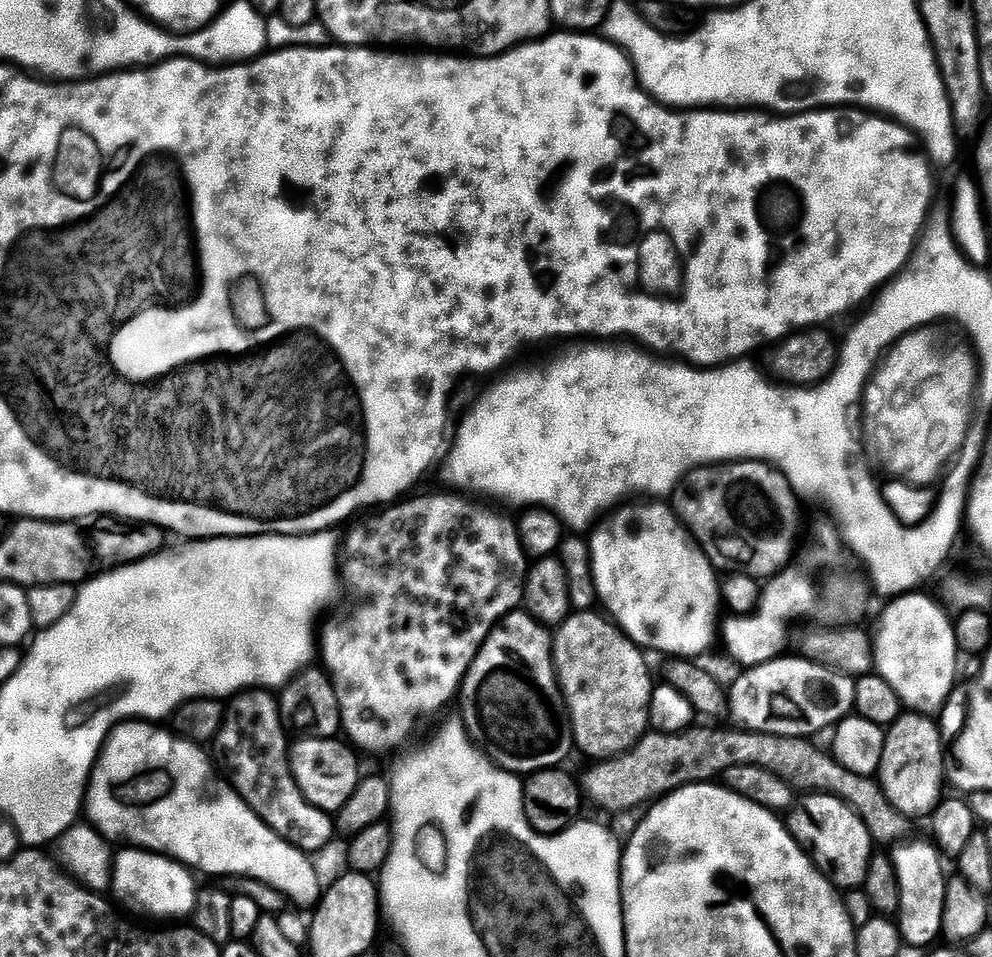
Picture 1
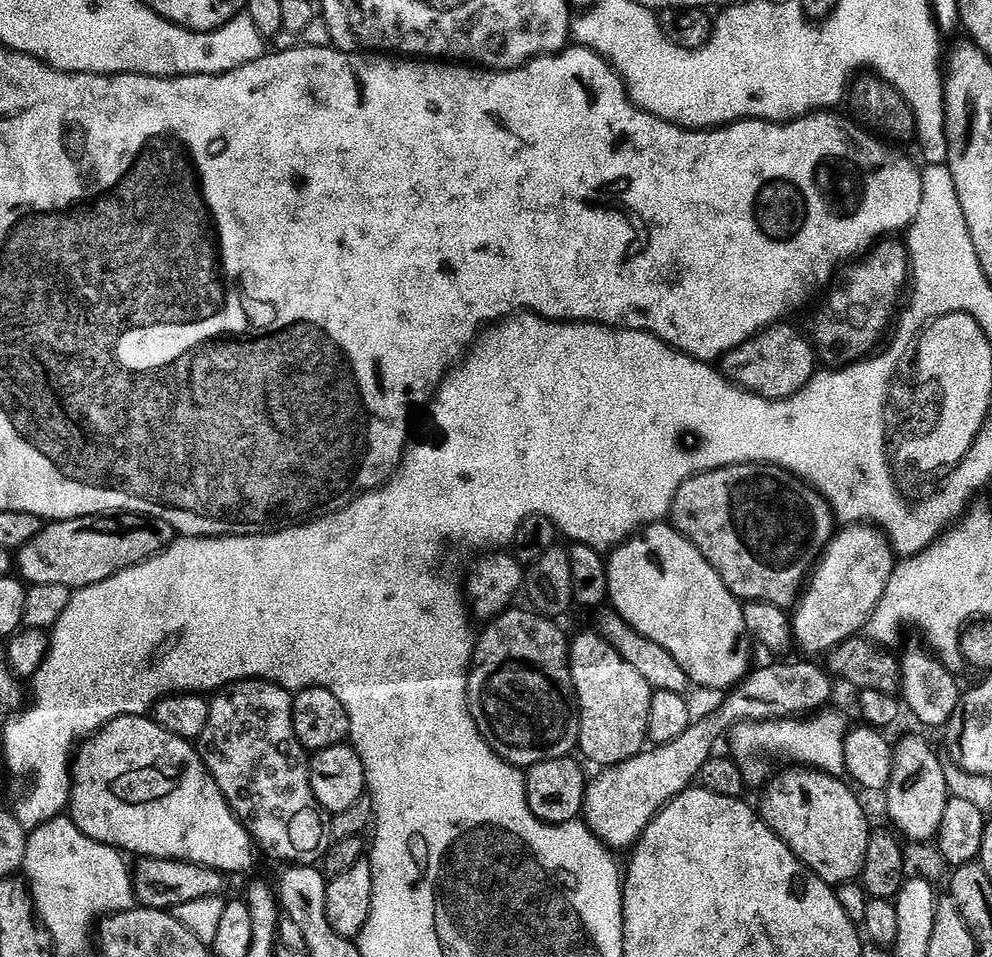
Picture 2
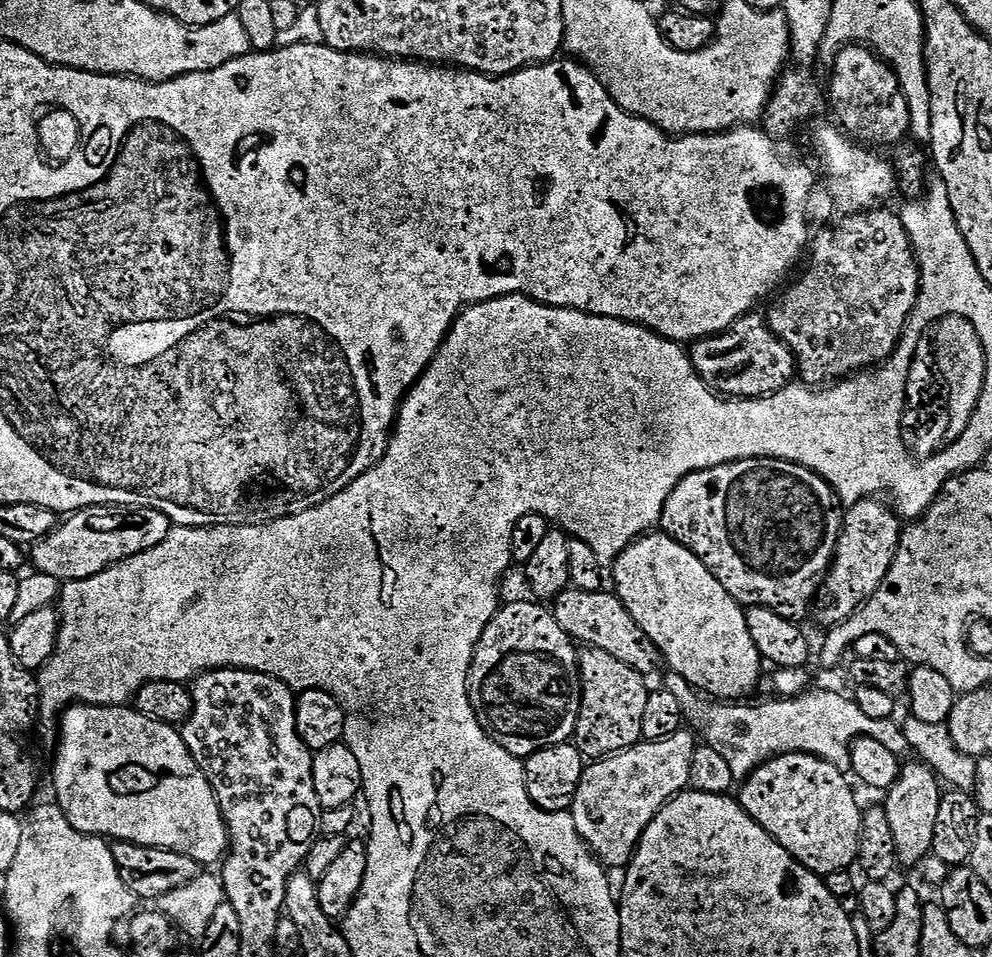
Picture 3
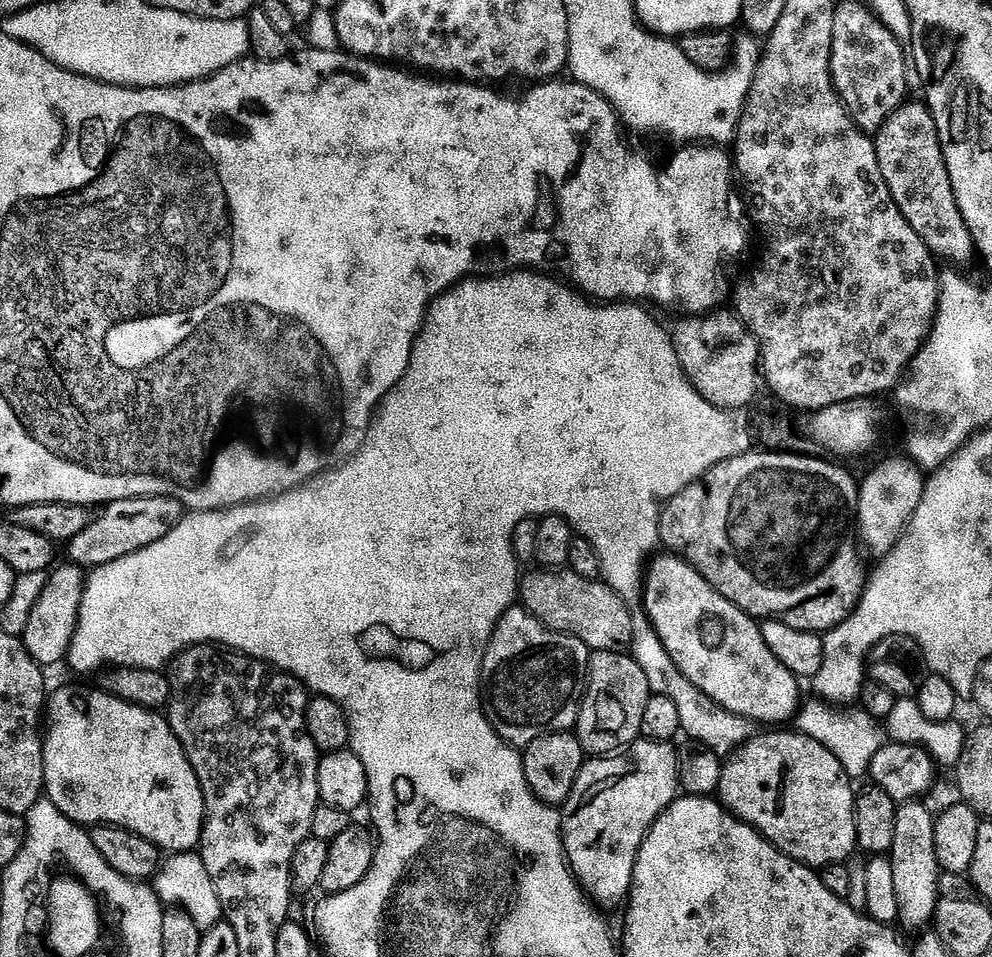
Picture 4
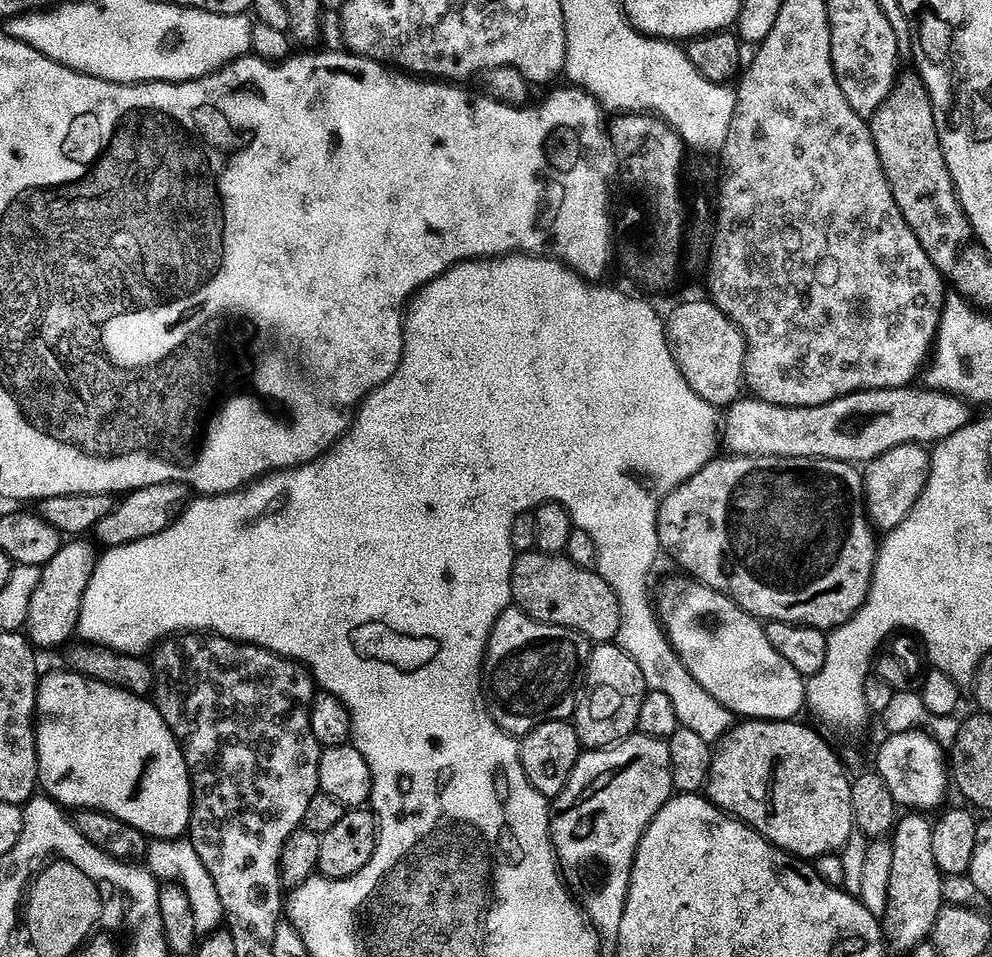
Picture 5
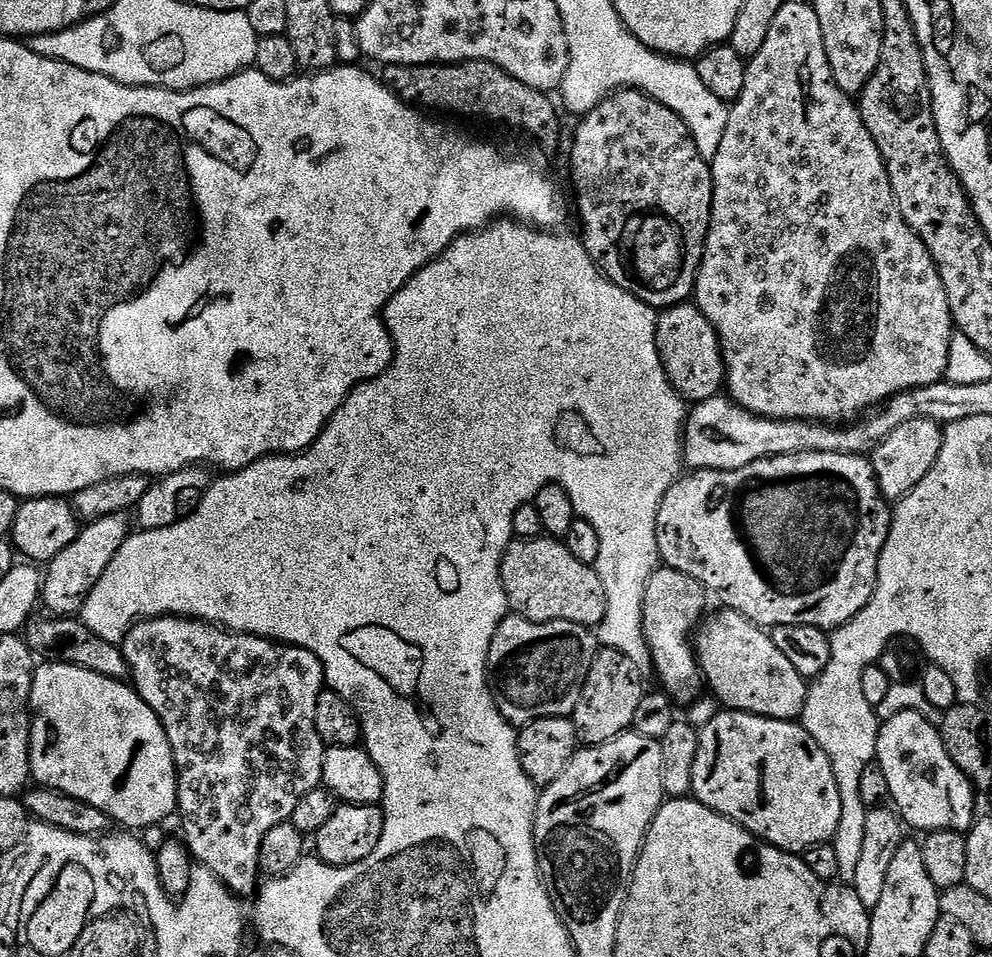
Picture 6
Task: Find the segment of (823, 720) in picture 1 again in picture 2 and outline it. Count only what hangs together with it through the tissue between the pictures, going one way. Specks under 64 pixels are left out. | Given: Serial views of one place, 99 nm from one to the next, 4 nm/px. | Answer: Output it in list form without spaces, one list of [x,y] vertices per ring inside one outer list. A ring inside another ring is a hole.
[[[804,662],[808,664],[772,664],[769,668],[760,668],[749,671],[748,675],[735,685],[734,690],[727,693],[728,696],[713,712],[708,712],[704,717],[691,723],[689,728],[674,738],[673,741],[659,746],[649,747],[636,756],[628,760],[623,760],[621,764],[613,764],[605,767],[604,772],[595,781],[588,785],[588,793],[584,795],[583,819],[596,836],[599,836],[609,848],[619,850],[619,848],[631,849],[636,841],[644,835],[656,813],[668,803],[669,800],[676,799],[682,792],[688,791],[692,780],[701,775],[704,764],[713,755],[712,743],[716,739],[731,732],[734,725],[742,720],[787,720],[789,718],[804,718],[809,714],[815,714],[827,709],[832,700],[832,684],[834,680],[819,663]]]

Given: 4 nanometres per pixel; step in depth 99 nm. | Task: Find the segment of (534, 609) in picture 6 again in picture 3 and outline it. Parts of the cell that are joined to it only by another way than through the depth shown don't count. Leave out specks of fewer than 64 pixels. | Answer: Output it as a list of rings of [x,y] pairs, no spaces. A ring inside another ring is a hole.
[[[569,586],[561,596],[556,597],[550,611],[558,626],[562,626],[564,633],[577,645],[606,650],[606,654],[614,654],[618,662],[626,662],[626,666],[645,678],[662,668],[658,646],[654,646],[642,626],[634,622],[630,610],[626,610],[615,591],[591,592]]]

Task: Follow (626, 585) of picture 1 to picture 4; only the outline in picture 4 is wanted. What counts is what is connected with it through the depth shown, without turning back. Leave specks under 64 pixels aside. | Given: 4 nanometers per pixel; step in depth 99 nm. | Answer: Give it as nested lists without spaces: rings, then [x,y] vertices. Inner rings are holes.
[[[676,554],[657,555],[651,563],[647,565],[646,575],[642,580],[642,610],[648,616],[648,621],[652,623],[653,630],[658,634],[658,638],[666,646],[670,658],[714,702],[718,702],[726,710],[734,714],[744,716],[753,722],[766,720],[770,726],[776,726],[779,720],[788,720],[797,715],[801,707],[800,700],[801,681],[774,654],[770,654],[770,648],[760,633],[760,624],[753,617],[748,616],[734,602],[730,602],[706,578],[693,564]]]

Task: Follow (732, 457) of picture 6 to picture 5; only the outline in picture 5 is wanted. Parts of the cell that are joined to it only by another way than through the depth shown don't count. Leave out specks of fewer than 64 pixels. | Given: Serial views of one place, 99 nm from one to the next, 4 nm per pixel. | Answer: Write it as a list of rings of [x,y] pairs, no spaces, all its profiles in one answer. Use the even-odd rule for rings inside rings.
[[[916,386],[906,388],[878,388],[871,392],[856,392],[853,396],[844,396],[841,400],[836,400],[833,404],[823,404],[821,408],[786,408],[777,404],[767,404],[764,400],[755,398],[741,398],[735,404],[728,405],[726,415],[722,420],[722,440],[728,443],[728,448],[736,458],[743,457],[767,457],[779,458],[786,460],[833,460],[834,462],[842,462],[853,466],[867,466],[871,460],[877,460],[882,454],[886,454],[890,450],[894,450],[903,444],[921,443],[916,436],[916,422],[926,422],[930,416],[930,406],[940,406],[940,398],[938,398],[938,390],[928,390],[928,392],[919,392]]]

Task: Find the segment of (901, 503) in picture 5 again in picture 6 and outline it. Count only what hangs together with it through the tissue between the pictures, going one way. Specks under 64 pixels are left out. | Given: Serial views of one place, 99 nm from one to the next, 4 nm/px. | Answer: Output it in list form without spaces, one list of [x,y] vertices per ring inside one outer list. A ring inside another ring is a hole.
[[[920,417],[903,423],[894,430],[871,453],[872,469],[876,472],[876,480],[880,484],[880,493],[889,502],[899,502],[907,492],[912,492],[926,474],[936,464],[936,459],[944,444],[944,430],[936,420]]]

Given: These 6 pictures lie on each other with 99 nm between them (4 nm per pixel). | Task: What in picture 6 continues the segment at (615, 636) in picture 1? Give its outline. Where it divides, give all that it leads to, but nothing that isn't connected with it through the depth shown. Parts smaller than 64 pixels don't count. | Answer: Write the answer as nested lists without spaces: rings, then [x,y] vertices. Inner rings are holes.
[[[612,648],[597,651],[594,666],[584,683],[578,706],[571,714],[572,725],[576,728],[576,739],[584,746],[608,744],[625,735],[633,727],[639,703],[646,693],[645,673],[626,654]]]

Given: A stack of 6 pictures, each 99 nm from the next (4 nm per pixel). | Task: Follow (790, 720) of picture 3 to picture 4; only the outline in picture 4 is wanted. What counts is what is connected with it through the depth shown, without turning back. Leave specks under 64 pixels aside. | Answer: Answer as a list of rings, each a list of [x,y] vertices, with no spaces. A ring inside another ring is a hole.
[[[643,610],[633,611],[632,621],[636,629],[630,655],[638,662],[638,666],[642,666],[642,674],[646,674],[646,682],[650,682],[653,693],[665,695],[674,702],[679,713],[681,733],[684,736],[688,735],[689,741],[714,750],[714,754],[718,754],[721,758],[727,758],[733,752],[739,751],[754,736],[753,721],[726,710],[718,702],[714,702],[714,698],[702,694],[702,690],[698,690],[698,686],[694,686],[694,682],[690,682],[690,678],[686,678],[686,674],[678,670],[678,666],[670,658],[666,646],[658,638]],[[815,698],[803,705],[798,712],[798,731],[803,736],[814,738],[842,762],[846,774],[852,777],[853,781],[860,782],[868,776],[868,766],[874,754],[886,743],[886,732],[882,727],[881,721],[876,720],[869,712],[855,710],[856,712],[843,712],[843,707],[833,706],[823,699]]]

